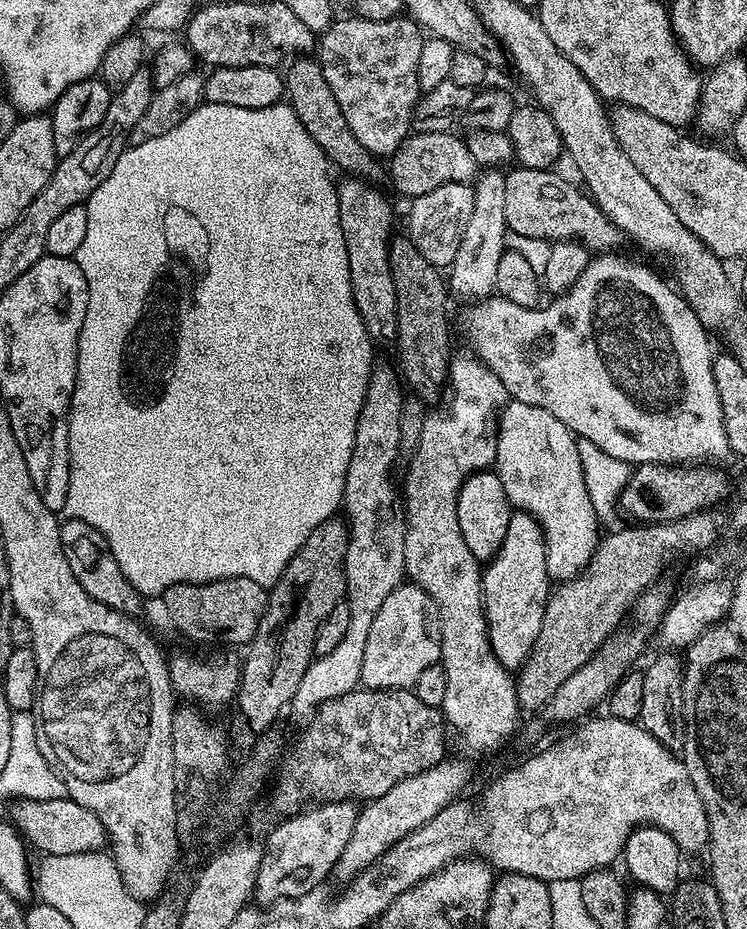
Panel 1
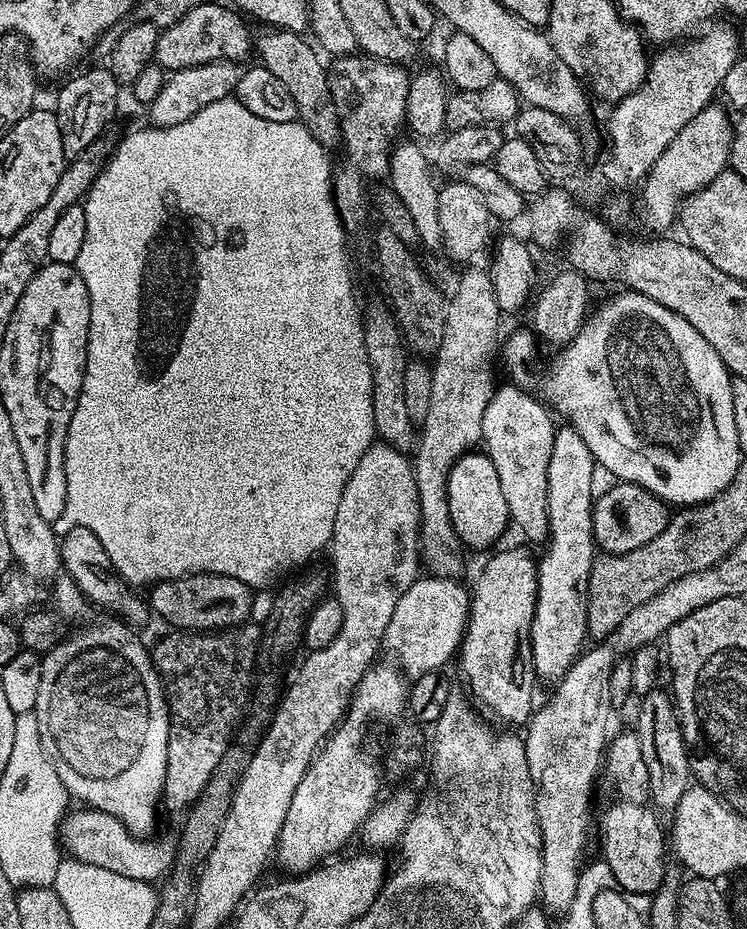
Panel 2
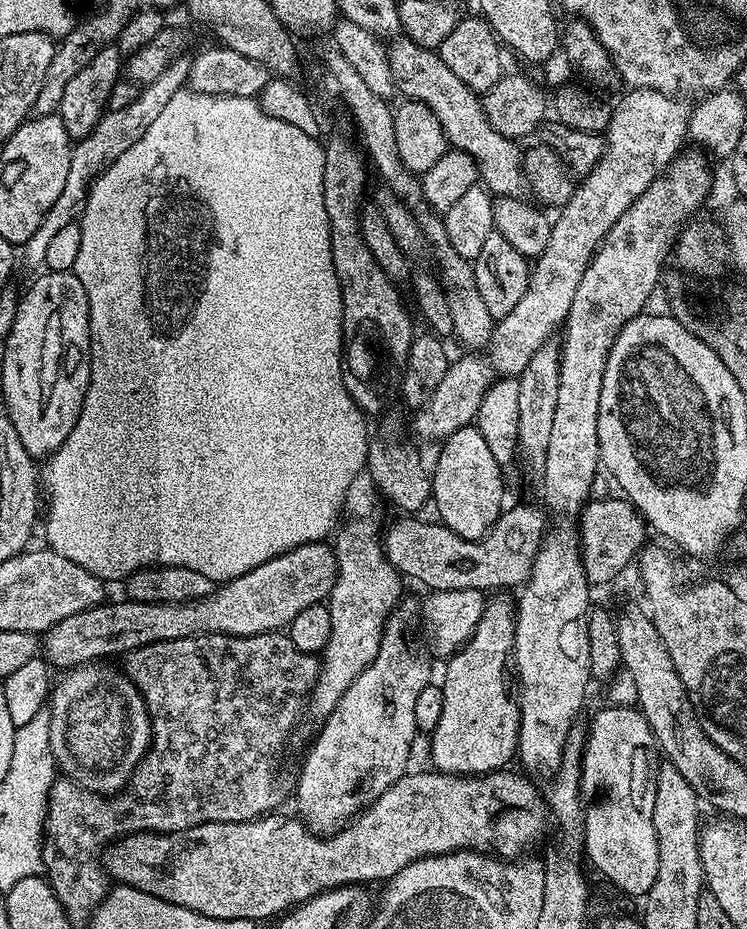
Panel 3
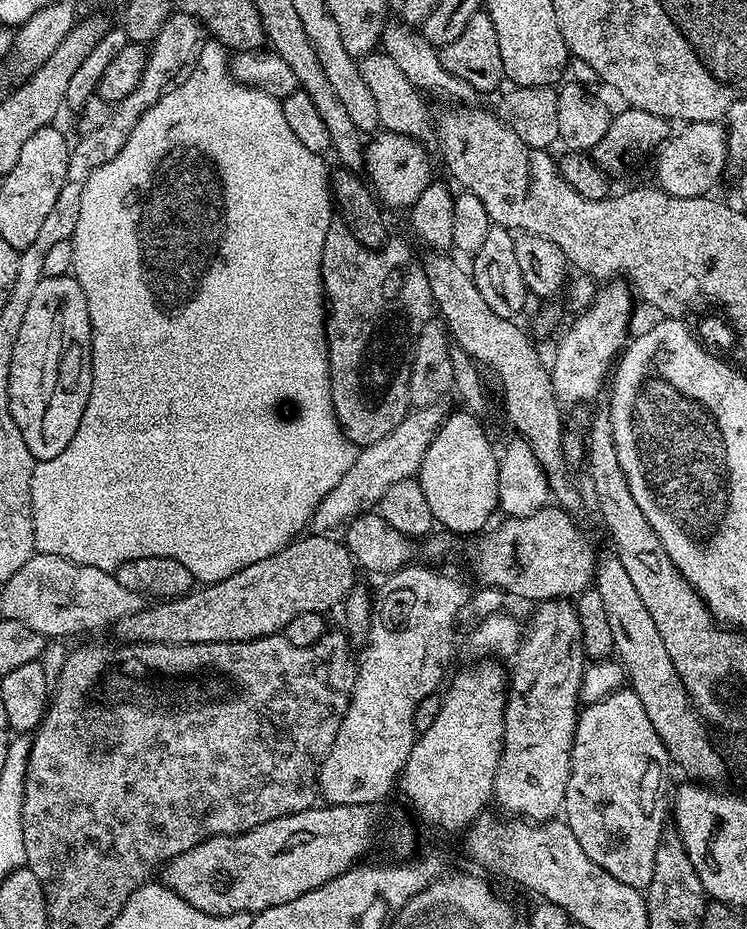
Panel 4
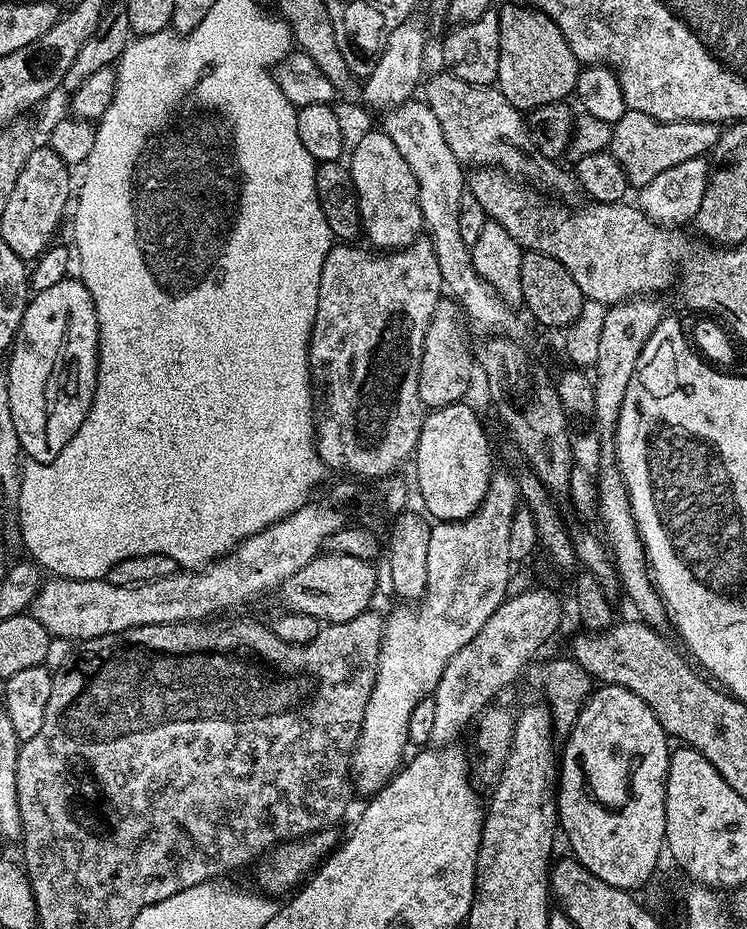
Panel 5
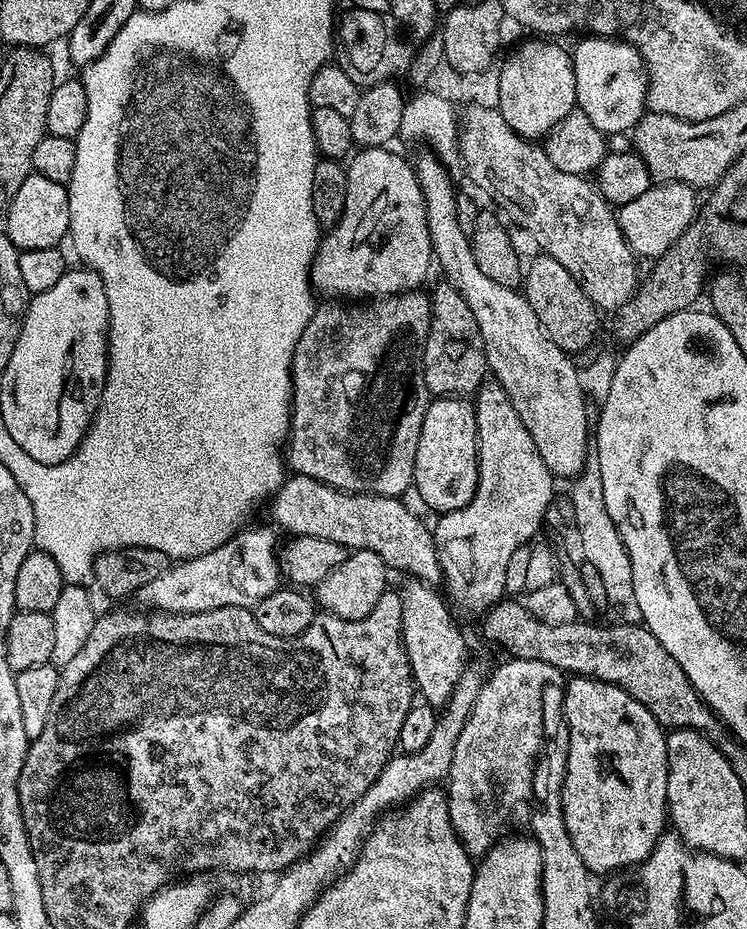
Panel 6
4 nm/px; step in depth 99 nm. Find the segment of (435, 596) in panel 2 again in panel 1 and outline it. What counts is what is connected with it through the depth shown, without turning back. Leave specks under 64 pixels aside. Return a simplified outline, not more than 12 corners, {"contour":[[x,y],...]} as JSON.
{"contour":[[408,582],[374,616],[369,691],[415,687],[439,663],[427,596]]}

